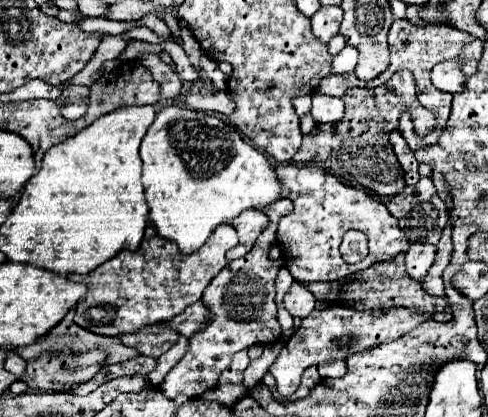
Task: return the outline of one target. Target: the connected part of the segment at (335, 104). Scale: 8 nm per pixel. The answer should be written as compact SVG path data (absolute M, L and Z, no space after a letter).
M315 93L311 115L317 123L337 123L345 115L345 105L337 97L327 97L323 93Z

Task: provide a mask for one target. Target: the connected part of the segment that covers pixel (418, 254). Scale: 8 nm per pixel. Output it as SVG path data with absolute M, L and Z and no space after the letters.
M413 243L411 249L407 251L407 257L405 257L405 267L407 267L409 277L423 283L425 273L431 269L433 261L435 261L435 247L433 245Z

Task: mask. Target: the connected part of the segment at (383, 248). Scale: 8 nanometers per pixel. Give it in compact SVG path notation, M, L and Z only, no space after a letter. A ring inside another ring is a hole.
M295 163L277 165L277 175L283 183L283 197L289 197L295 203L293 213L285 215L277 229L277 243L287 259L285 267L295 281L337 281L409 249L409 241L399 229L397 219L367 191L343 185L335 175L325 173L323 169L309 169ZM349 229L363 231L369 237L369 255L355 265L345 263L339 253L341 239Z

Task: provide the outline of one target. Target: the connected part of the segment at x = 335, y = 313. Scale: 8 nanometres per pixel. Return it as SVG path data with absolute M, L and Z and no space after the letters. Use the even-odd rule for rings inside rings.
M327 305L325 309L313 311L309 317L303 319L301 327L293 333L289 343L281 349L281 355L275 359L275 363L269 367L269 373L273 373L277 381L277 391L281 395L293 395L299 387L301 375L307 367L319 365L325 361L343 361L353 353L367 351L375 345L381 345L385 341L395 341L403 333L409 333L423 321L431 319L431 315L413 313L411 309L379 309L379 311L357 311L353 307L343 305ZM347 337L347 345L339 345L339 341Z

